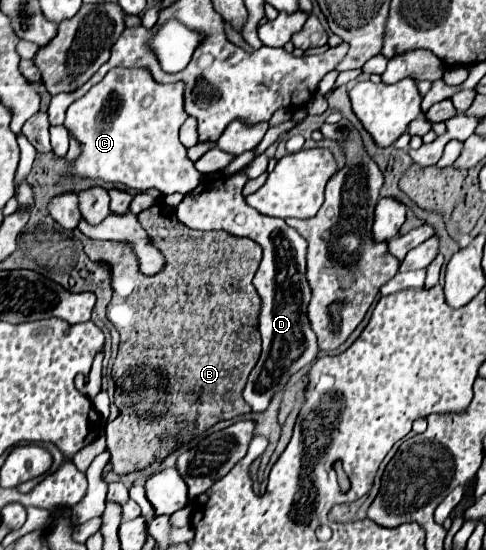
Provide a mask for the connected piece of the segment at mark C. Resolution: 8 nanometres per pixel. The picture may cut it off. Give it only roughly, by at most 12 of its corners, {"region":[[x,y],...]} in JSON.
{"region":[[112,69],[64,119],[64,179],[162,195],[202,181],[182,83]]}

